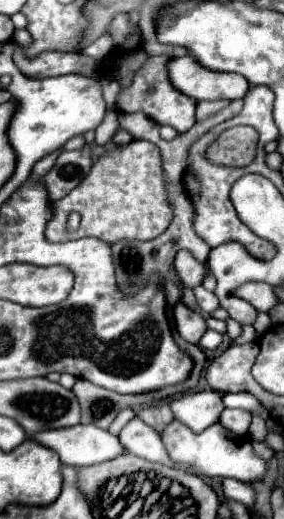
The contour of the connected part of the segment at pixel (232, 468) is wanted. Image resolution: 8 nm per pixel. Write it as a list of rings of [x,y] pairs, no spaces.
[[[172,421],[162,433],[162,441],[172,461],[192,465],[198,473],[208,475],[208,477],[232,477],[244,483],[254,483],[254,481],[260,481],[268,471],[268,461],[256,455],[252,447],[252,439],[232,435],[220,423],[204,429],[202,433],[194,433],[186,425]]]

